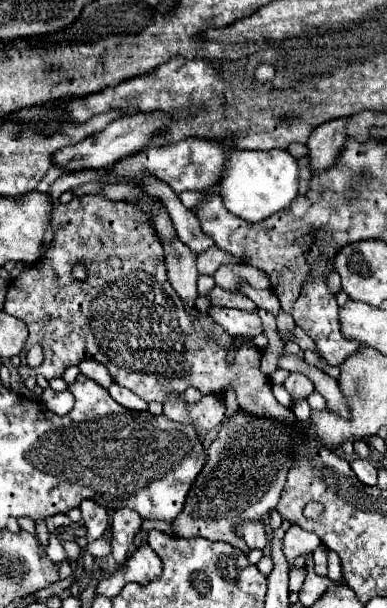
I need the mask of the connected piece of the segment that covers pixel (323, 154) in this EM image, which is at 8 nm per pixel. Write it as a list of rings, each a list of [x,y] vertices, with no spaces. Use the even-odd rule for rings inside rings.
[[[334,119],[334,121],[322,123],[312,131],[306,143],[312,169],[324,169],[330,163],[334,163],[342,143],[346,141],[346,135],[344,135],[346,123],[348,119]]]

